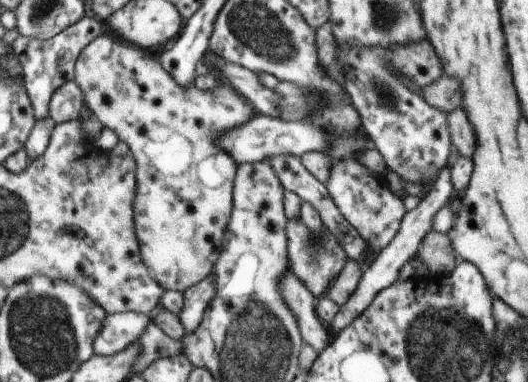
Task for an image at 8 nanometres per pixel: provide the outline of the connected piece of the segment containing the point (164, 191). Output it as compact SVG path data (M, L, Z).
M107 28L79 54L73 80L81 88L94 119L115 130L134 157L136 194L132 213L142 262L164 290L184 293L211 275L223 250L238 164L216 144L216 139L224 131L246 124L253 113L251 105L225 81L219 80L219 85L209 91L201 91L197 85L181 87L163 69L155 53L127 44Z

